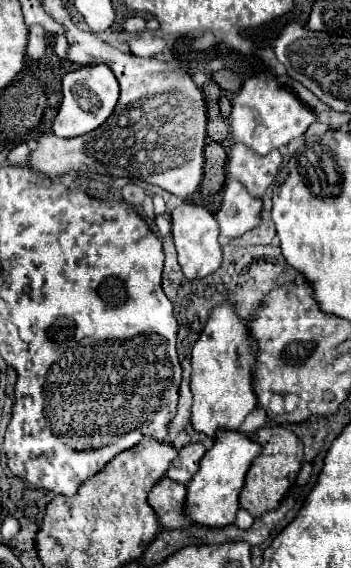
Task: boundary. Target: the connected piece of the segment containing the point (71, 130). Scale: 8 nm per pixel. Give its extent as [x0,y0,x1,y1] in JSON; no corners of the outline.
[52,65,120,137]

